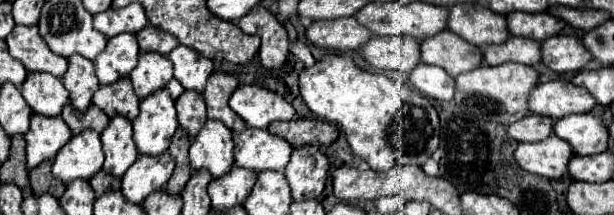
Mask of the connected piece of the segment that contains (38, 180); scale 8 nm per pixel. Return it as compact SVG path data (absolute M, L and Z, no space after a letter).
M42 162L34 170L30 170L30 184L32 184L34 194L50 194L54 198L60 198L64 194L66 186L62 186L62 182L56 182L52 178L50 168L52 168L50 162Z

